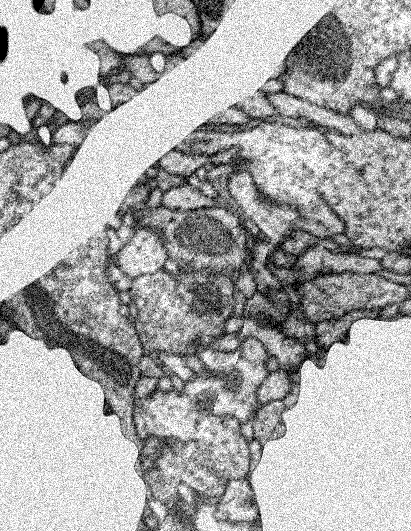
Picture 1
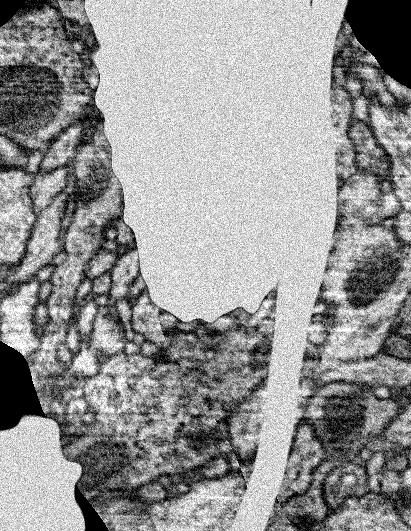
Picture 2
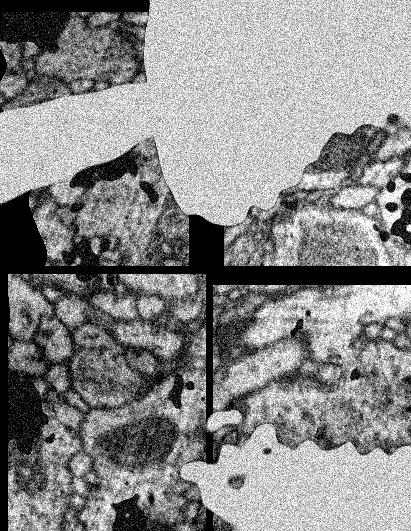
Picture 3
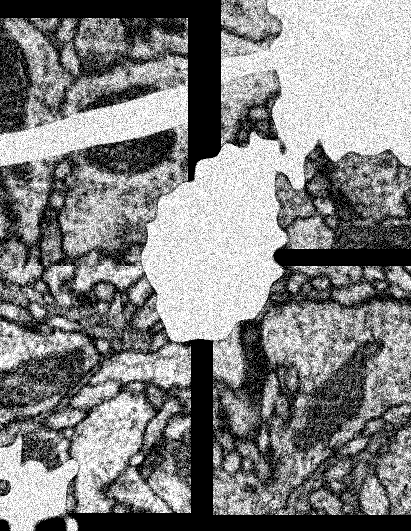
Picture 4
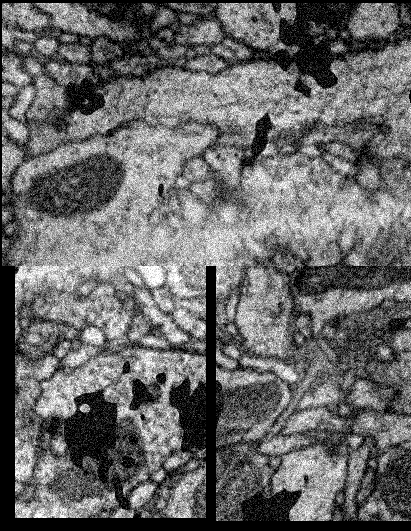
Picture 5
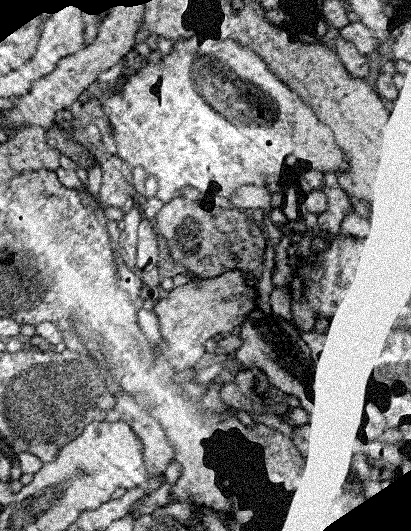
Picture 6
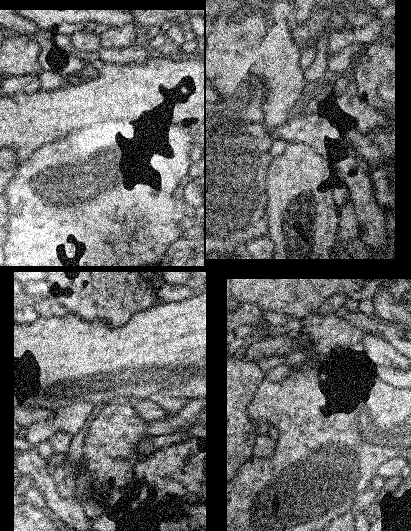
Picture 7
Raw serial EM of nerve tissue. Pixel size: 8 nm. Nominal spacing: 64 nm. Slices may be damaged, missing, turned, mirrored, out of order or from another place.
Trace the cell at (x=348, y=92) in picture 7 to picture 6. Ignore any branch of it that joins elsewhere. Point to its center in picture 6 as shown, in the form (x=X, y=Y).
(x=200, y=483)

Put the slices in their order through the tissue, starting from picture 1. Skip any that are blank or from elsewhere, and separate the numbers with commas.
1, 2, 3, 4, 5, 6, 7

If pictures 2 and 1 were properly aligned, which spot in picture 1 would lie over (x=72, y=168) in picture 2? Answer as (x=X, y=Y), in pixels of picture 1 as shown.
(x=265, y=116)

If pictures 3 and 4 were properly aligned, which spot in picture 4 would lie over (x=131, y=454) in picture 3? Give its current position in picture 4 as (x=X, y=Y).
(x=122, y=159)

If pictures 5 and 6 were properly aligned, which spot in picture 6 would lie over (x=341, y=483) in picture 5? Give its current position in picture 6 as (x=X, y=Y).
(x=133, y=482)

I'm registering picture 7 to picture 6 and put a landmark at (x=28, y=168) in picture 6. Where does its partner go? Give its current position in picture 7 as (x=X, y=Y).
(x=248, y=402)

